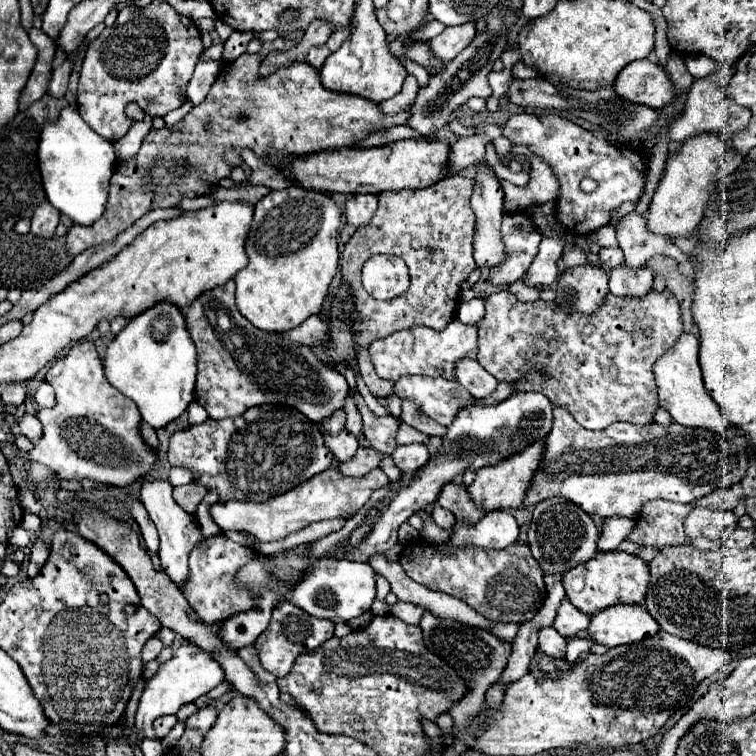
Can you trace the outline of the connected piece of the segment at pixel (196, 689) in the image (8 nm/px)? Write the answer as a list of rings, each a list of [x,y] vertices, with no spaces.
[[[186,641],[184,645],[178,647],[178,651],[174,651],[174,657],[170,661],[162,663],[158,673],[146,681],[146,687],[144,687],[144,693],[140,697],[138,711],[136,711],[136,729],[128,735],[128,741],[134,743],[138,731],[144,731],[146,737],[154,737],[152,721],[156,717],[176,713],[180,705],[196,701],[202,695],[208,695],[222,681],[224,681],[222,665],[218,665],[218,661],[214,659],[214,653],[194,647],[192,641]]]

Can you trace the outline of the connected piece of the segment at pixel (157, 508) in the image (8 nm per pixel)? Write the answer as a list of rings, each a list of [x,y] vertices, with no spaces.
[[[152,479],[152,481],[146,481],[142,483],[142,489],[140,489],[140,499],[150,515],[150,519],[154,521],[158,533],[160,533],[160,551],[158,551],[158,557],[160,557],[160,563],[162,563],[162,569],[170,575],[170,579],[180,587],[186,577],[188,577],[188,555],[190,551],[204,541],[204,535],[200,531],[200,525],[194,521],[194,515],[186,513],[172,497],[172,485],[166,483],[164,479]]]

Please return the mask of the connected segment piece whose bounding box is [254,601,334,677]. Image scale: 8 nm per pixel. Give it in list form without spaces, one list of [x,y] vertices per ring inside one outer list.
[[[282,601],[278,607],[274,607],[270,627],[258,637],[254,647],[260,655],[262,667],[276,677],[284,677],[292,669],[298,655],[302,655],[304,651],[320,647],[332,635],[334,635],[334,623],[332,621],[316,619],[316,617],[304,613],[302,609],[296,609],[296,605],[290,605],[288,601]]]

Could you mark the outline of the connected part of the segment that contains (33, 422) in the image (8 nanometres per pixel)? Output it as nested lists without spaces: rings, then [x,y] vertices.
[[[24,413],[22,419],[18,419],[18,427],[22,431],[22,435],[26,435],[30,441],[38,441],[42,437],[42,423],[38,421],[36,415],[30,415],[30,413]]]

